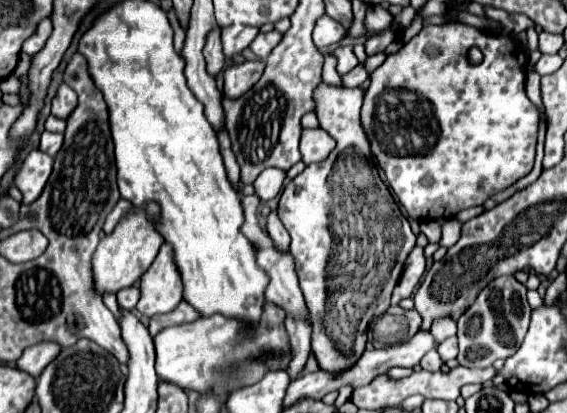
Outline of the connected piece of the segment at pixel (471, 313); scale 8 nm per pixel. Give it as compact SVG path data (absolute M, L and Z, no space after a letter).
M515 276L495 278L489 286L481 290L477 300L461 314L457 320L459 330L459 356L457 362L467 368L487 368L499 358L509 358L521 346L527 328L531 308L525 298L527 288L515 280Z

